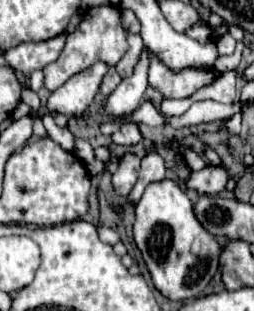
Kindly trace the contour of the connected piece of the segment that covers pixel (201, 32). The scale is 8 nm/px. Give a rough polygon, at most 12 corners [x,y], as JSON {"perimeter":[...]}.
{"perimeter":[[207,23],[195,25],[185,33],[207,41],[211,39],[213,29]]}

